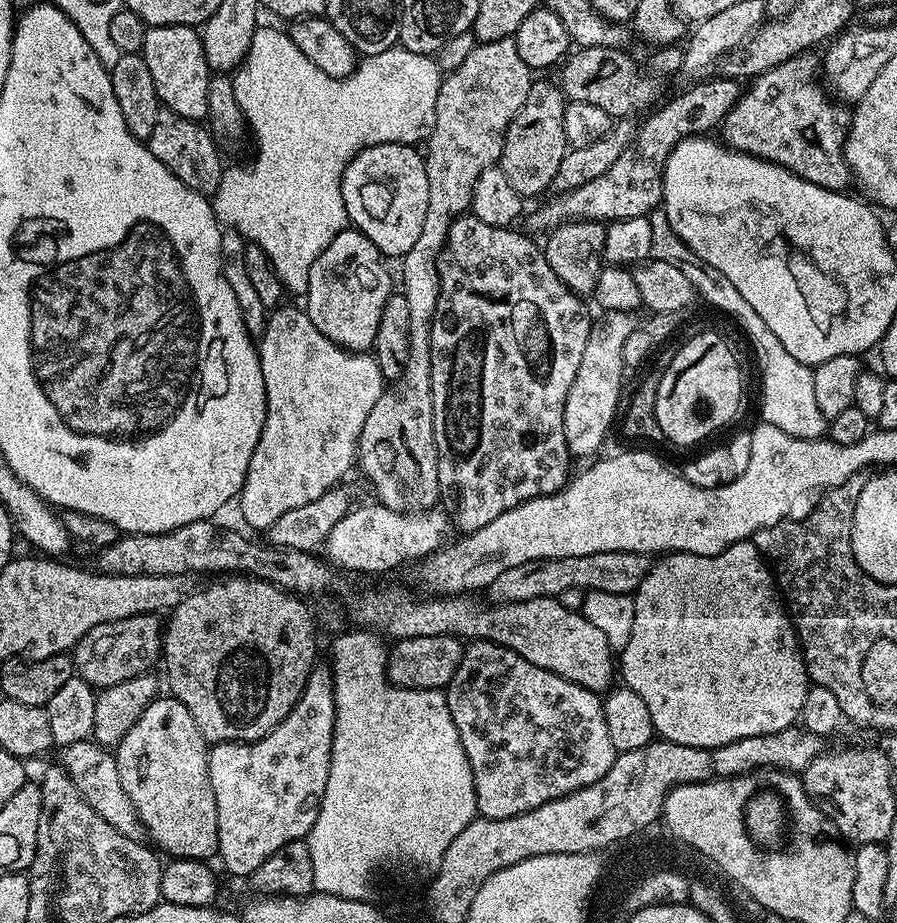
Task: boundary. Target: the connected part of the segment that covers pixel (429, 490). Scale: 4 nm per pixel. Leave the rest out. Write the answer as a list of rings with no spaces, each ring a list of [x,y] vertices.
[[[515,39],[498,42],[477,43],[474,50],[453,72],[447,73],[440,81],[438,90],[438,106],[432,133],[427,140],[430,154],[424,158],[426,182],[428,183],[428,205],[426,206],[426,222],[422,222],[422,234],[418,234],[418,242],[410,246],[410,250],[402,257],[404,264],[400,268],[400,276],[404,279],[402,295],[406,298],[410,309],[410,358],[406,358],[406,366],[402,374],[395,377],[393,386],[385,387],[384,392],[374,402],[374,410],[366,417],[362,426],[358,445],[358,468],[376,487],[375,499],[390,510],[399,512],[426,512],[437,507],[441,499],[438,482],[438,458],[434,442],[434,422],[432,421],[432,359],[430,358],[430,330],[434,322],[434,310],[438,306],[440,293],[440,255],[444,253],[444,243],[448,240],[448,231],[452,223],[465,215],[472,206],[474,182],[478,182],[478,174],[482,170],[499,165],[500,155],[504,153],[504,135],[512,119],[518,114],[522,102],[526,102],[526,94],[530,94],[530,86],[534,82],[534,72],[522,62],[518,54]]]

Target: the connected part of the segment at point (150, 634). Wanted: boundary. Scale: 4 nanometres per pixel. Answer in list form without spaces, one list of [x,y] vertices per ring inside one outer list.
[[[149,614],[147,616],[131,616],[122,618],[118,622],[106,622],[102,626],[94,626],[77,642],[75,648],[71,649],[70,655],[74,665],[75,675],[81,676],[86,683],[93,688],[109,688],[118,686],[135,676],[143,676],[149,671],[152,663],[159,661],[162,656],[162,620],[159,615]]]

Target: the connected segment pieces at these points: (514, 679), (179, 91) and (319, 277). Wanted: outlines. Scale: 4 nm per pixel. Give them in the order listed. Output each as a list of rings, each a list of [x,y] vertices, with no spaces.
[[[473,639],[465,647],[462,658],[458,662],[458,670],[452,681],[448,683],[446,695],[450,718],[454,720],[458,738],[462,742],[462,750],[466,750],[466,758],[470,762],[474,790],[476,791],[476,811],[480,816],[497,820],[498,818],[514,818],[518,814],[526,814],[546,802],[554,802],[554,798],[562,798],[566,794],[577,792],[598,782],[598,778],[602,778],[602,774],[606,774],[606,770],[610,770],[610,766],[614,766],[618,753],[614,742],[610,742],[610,732],[606,730],[606,718],[601,697],[550,670],[542,670],[542,666],[534,666],[534,662],[526,662],[526,658],[522,658],[506,646],[495,644],[493,640]]]
[[[154,24],[145,27],[142,55],[154,78],[161,105],[187,120],[203,121],[208,114],[206,90],[210,79],[203,35],[191,24]]]
[[[349,226],[318,254],[310,270],[310,282],[306,299],[306,311],[310,322],[333,340],[339,348],[350,352],[371,349],[378,334],[378,322],[382,318],[382,306],[394,295],[392,276],[388,273],[385,257],[361,232]]]

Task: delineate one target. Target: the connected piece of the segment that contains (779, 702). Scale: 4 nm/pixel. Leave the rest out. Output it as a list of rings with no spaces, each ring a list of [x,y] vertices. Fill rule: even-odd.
[[[739,540],[734,546],[722,550],[713,556],[699,556],[689,552],[669,552],[661,555],[660,560],[649,567],[646,578],[637,586],[634,593],[634,630],[630,630],[630,642],[618,656],[618,672],[624,675],[623,683],[650,710],[652,727],[657,737],[678,742],[678,746],[698,746],[713,748],[726,746],[726,742],[738,742],[738,738],[754,738],[758,734],[774,734],[793,727],[800,719],[802,702],[810,687],[808,667],[804,664],[804,654],[800,647],[800,638],[792,627],[792,618],[788,615],[782,597],[776,587],[774,573],[751,540]]]

